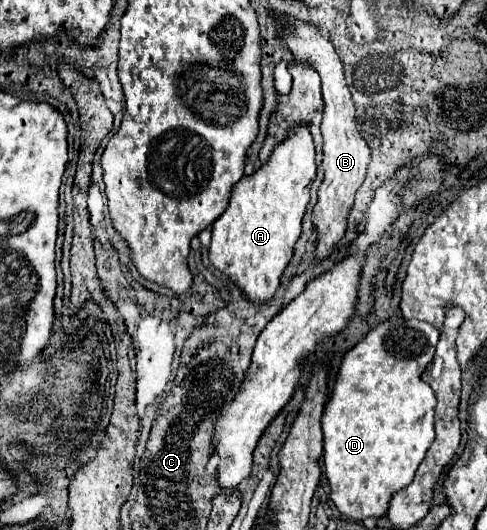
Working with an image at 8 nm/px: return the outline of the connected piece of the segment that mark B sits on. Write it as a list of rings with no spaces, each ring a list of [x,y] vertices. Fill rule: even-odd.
[[[293,21],[293,25],[285,27],[283,31],[285,31],[283,41],[291,49],[293,57],[301,63],[309,63],[311,67],[315,67],[319,77],[321,77],[321,93],[323,93],[323,103],[325,103],[323,125],[321,125],[323,155],[325,155],[323,157],[325,179],[319,185],[317,203],[313,207],[313,227],[317,231],[315,259],[321,263],[323,259],[327,259],[333,253],[335,245],[345,235],[347,217],[349,217],[349,211],[353,207],[353,197],[365,179],[371,155],[369,155],[369,147],[367,147],[365,139],[357,133],[353,99],[351,99],[351,93],[349,93],[347,83],[345,83],[341,59],[335,53],[331,41],[325,39],[319,29],[315,29],[309,23],[303,23],[303,21]]]

